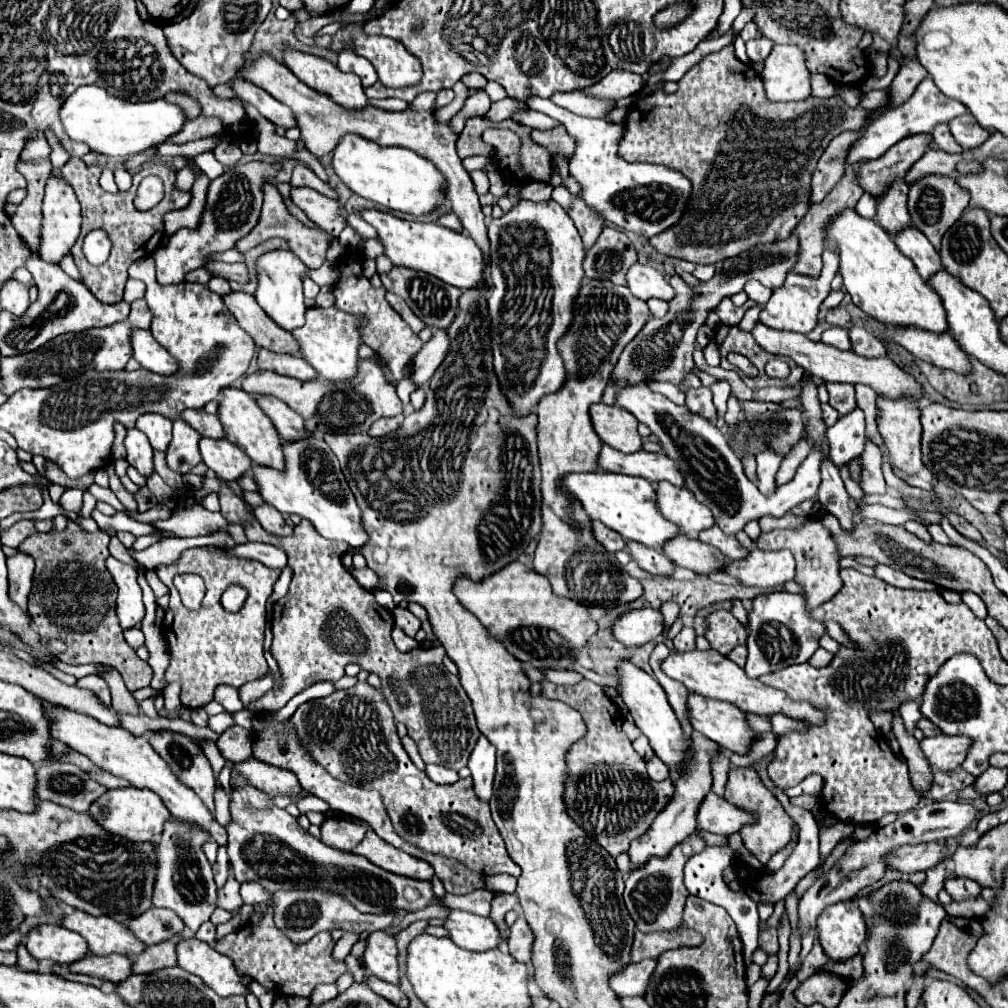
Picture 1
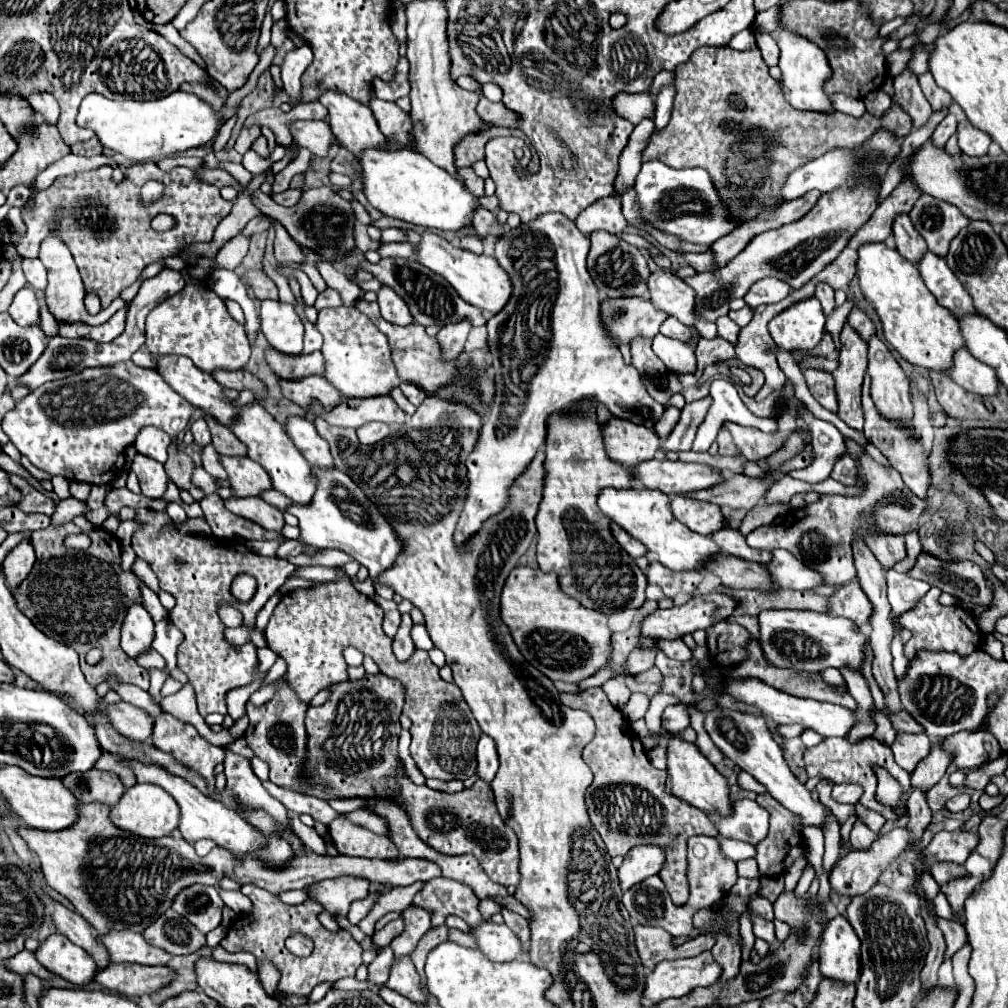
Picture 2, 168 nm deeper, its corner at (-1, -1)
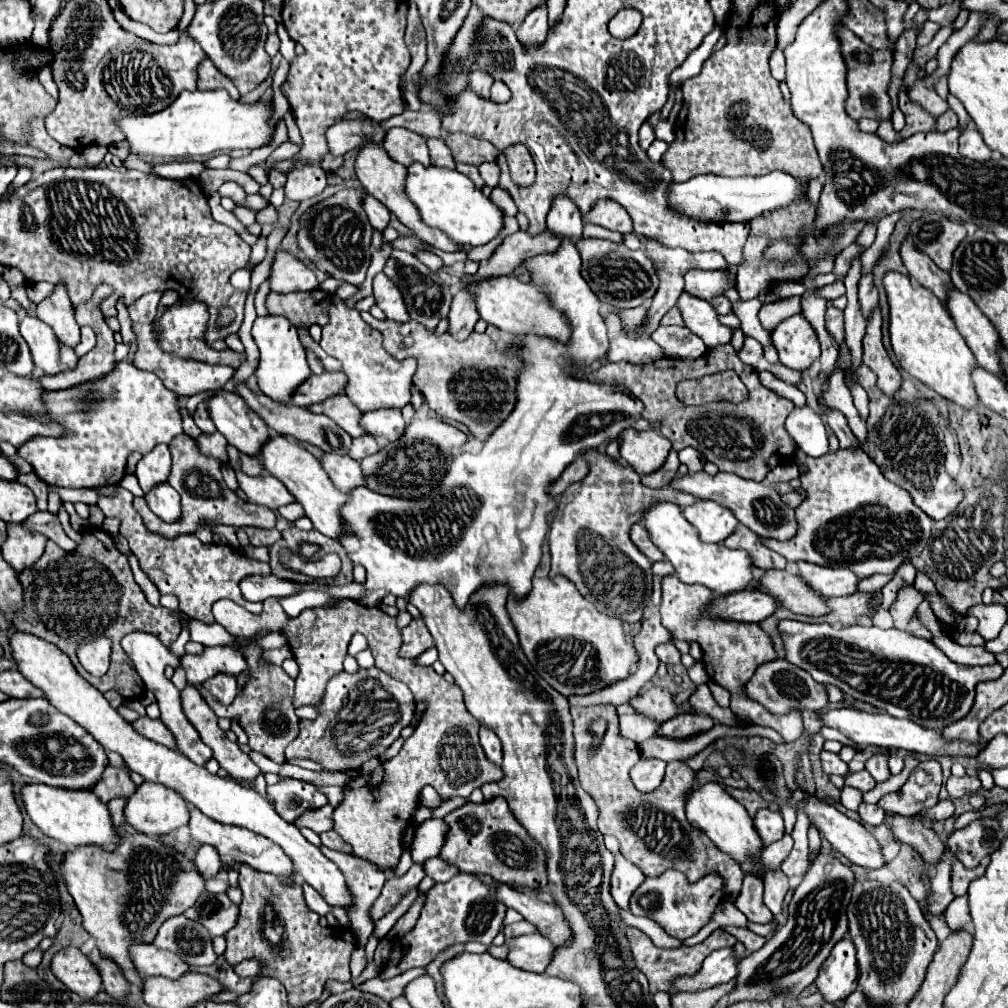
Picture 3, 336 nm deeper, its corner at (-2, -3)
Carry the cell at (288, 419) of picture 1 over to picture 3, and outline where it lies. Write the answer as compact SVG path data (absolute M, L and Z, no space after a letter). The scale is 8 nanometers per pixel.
M328 453L322 459L322 467L324 471L330 475L332 483L344 491L344 493L352 493L356 487L366 485L362 467L358 461L352 461L348 455L336 455L336 453Z

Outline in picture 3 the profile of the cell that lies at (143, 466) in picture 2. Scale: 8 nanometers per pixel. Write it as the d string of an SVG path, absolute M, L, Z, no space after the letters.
M160 485L160 489L152 489L152 493L146 495L148 507L166 523L176 523L182 517L180 507L180 495L168 485Z

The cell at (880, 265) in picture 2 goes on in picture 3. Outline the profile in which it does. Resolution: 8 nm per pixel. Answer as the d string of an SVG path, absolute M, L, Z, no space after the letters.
M886 273L884 287L890 303L890 339L900 367L946 401L964 409L974 409L978 405L978 395L970 375L976 369L976 359L958 333L944 303L902 273Z

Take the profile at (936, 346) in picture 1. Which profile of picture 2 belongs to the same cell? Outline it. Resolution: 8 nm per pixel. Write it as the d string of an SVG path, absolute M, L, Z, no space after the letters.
M965 347L955 351L953 367L947 371L947 375L963 389L977 395L995 395L997 391L995 371L989 365L975 359Z

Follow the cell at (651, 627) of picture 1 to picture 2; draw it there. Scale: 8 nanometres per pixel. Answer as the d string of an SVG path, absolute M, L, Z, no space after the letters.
M721 593L711 595L695 595L685 605L675 605L671 609L657 609L655 613L647 615L641 623L641 637L651 639L679 639L687 633L693 633L697 629L709 629L713 623L719 623L727 619L735 609L735 599Z

